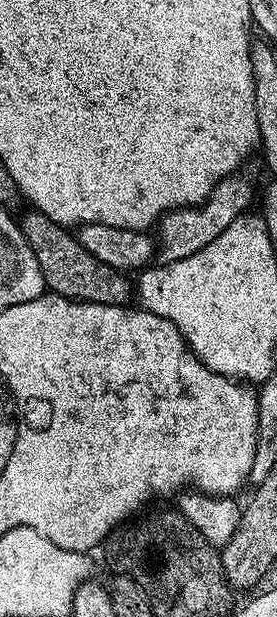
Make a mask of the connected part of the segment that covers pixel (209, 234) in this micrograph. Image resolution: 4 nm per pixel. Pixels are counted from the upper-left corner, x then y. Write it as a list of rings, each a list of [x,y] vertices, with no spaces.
[[[241,174],[225,176],[217,182],[214,190],[201,204],[190,208],[175,208],[172,212],[166,212],[158,221],[160,228],[160,260],[171,262],[190,258],[190,254],[198,254],[214,238],[218,238],[223,232],[229,231],[237,223],[236,220],[248,208],[252,200],[252,184]]]

